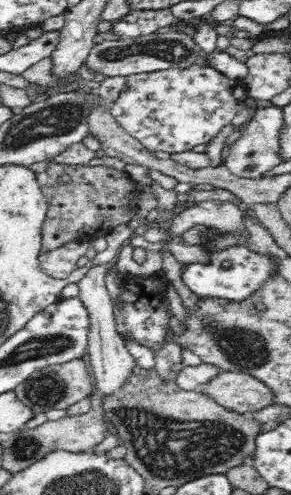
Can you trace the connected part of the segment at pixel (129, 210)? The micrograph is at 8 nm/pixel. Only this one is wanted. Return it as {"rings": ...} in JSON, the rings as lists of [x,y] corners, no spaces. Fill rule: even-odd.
{"rings":[[[48,161],[48,168],[35,173],[42,193],[48,202],[42,226],[41,253],[48,253],[68,242],[89,242],[105,237],[114,227],[128,223],[136,213],[142,190],[131,181],[124,170],[110,166],[67,167],[68,179],[60,180],[60,164]]]}

